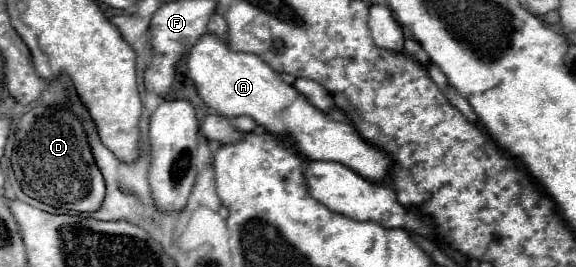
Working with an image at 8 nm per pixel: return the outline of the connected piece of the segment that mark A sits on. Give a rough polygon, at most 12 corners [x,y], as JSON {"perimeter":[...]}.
{"perimeter":[[205,33],[187,51],[207,107],[291,135],[309,161],[387,179],[387,153],[257,55]]}

